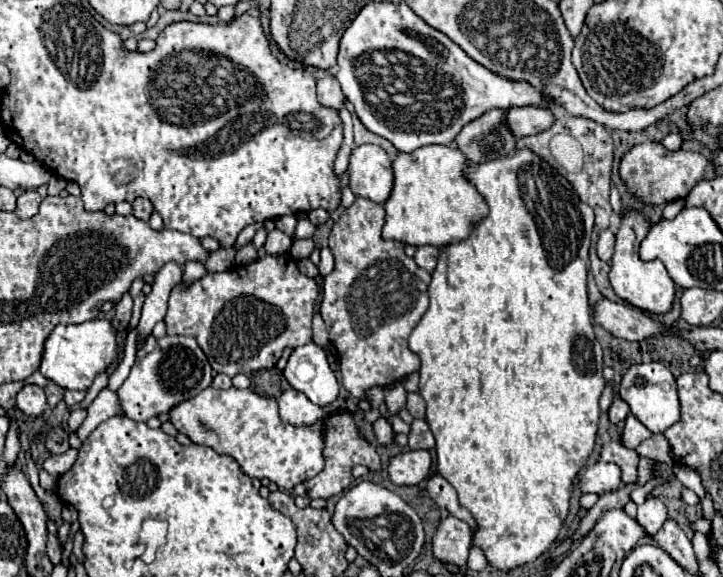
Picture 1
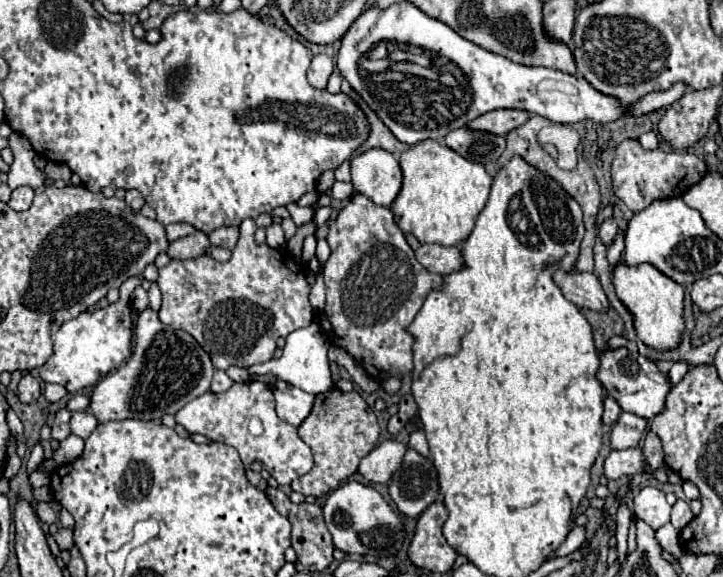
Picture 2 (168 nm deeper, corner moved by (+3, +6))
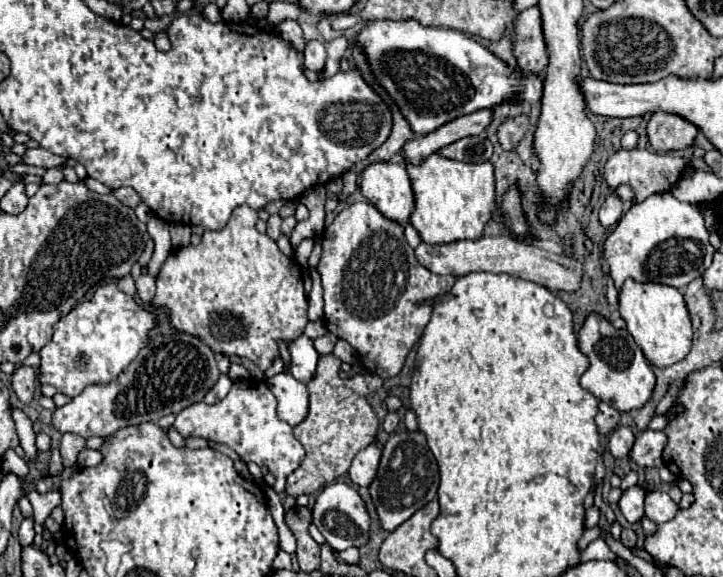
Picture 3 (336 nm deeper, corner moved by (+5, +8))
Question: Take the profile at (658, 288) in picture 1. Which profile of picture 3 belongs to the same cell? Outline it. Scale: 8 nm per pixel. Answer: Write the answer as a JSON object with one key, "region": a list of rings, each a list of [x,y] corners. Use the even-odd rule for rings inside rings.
{"region":[[[627,278],[619,290],[619,312],[627,324],[629,334],[643,350],[645,358],[655,366],[671,366],[683,360],[691,348],[691,318],[681,292],[667,284],[637,282]]]}

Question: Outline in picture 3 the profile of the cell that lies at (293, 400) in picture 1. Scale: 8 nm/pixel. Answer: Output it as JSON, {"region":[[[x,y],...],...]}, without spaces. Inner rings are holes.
{"region":[[[281,372],[273,378],[269,378],[267,384],[279,402],[277,416],[291,426],[297,426],[299,422],[303,422],[307,416],[307,410],[309,410],[307,386],[293,380],[293,376],[289,376],[287,372]]]}

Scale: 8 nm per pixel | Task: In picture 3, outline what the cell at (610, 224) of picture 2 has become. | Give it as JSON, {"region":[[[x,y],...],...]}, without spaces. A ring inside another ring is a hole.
{"region":[[[611,194],[599,210],[599,222],[603,228],[611,228],[621,218],[621,214],[623,214],[623,204],[615,194]]]}

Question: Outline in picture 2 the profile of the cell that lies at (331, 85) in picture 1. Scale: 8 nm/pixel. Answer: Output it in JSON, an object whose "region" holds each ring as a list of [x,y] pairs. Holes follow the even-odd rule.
{"region":[[[327,54],[313,56],[311,66],[309,66],[309,72],[307,72],[309,84],[315,86],[315,88],[325,88],[327,86],[327,80],[329,80],[329,76],[333,72],[333,68],[335,68],[335,62]]]}

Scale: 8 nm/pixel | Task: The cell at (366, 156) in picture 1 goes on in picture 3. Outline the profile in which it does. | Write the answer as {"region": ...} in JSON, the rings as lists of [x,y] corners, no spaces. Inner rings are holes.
{"region":[[[373,162],[365,166],[359,182],[361,194],[389,220],[407,222],[413,212],[413,190],[405,166]]]}

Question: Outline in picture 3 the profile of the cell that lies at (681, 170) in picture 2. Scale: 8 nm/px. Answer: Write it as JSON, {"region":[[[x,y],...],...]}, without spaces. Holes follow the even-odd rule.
{"region":[[[633,148],[633,150],[617,150],[605,164],[603,176],[607,180],[607,184],[611,186],[611,190],[615,190],[621,184],[631,186],[633,194],[635,194],[635,202],[643,202],[647,196],[651,194],[659,194],[659,192],[669,192],[677,186],[681,174],[685,168],[689,168],[689,160],[681,158],[681,156],[673,156],[669,152],[665,154],[657,154],[657,152],[649,152],[649,150],[641,150],[641,148]]]}

